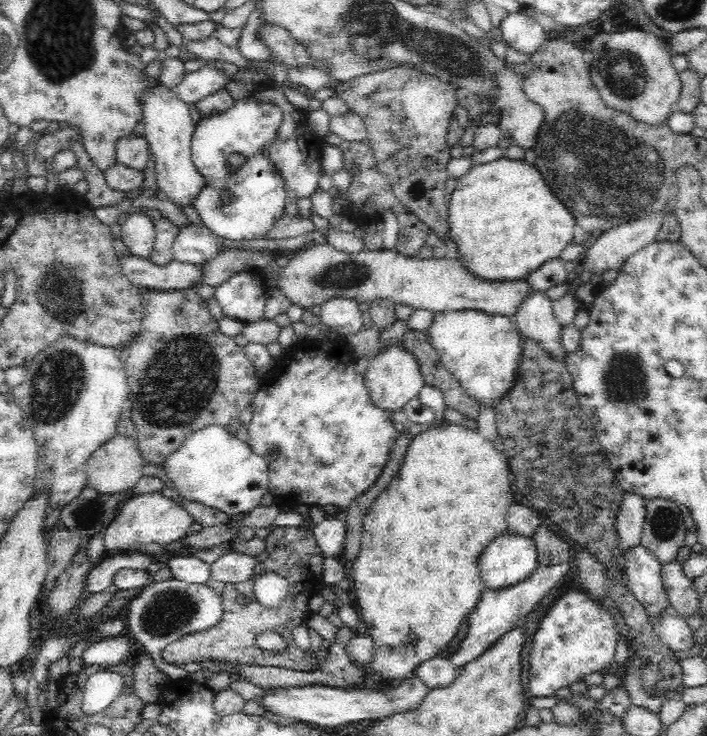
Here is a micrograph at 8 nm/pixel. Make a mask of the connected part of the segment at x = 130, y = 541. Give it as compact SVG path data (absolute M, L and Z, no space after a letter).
M159 490L131 497L118 511L113 522L104 531L105 550L114 552L124 550L129 553L128 548L134 544L154 544L154 542L171 547L172 543L179 542L188 532L188 528L194 524L194 519L179 502L174 502L170 496L162 494Z

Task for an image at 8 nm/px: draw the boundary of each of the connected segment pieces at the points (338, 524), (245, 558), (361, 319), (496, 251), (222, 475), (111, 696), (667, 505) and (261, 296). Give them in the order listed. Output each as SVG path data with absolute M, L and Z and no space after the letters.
M337 515L333 520L326 519L311 527L323 556L338 557L347 531L343 517Z
M231 550L219 556L211 564L210 576L218 582L238 584L250 578L257 564L254 556Z
M343 297L322 304L319 319L327 327L347 336L362 330L366 321L365 315L359 310L358 301Z
M502 157L488 164L474 165L464 176L457 178L454 185L448 202L448 233L451 241L456 243L464 267L487 282L524 280L540 266L560 257L578 231L574 215L552 194L534 164L530 165L524 159Z
M208 424L200 430L193 431L176 451L166 456L164 464L160 467L171 481L167 486L174 487L180 496L221 510L235 519L260 505L260 499L269 490L269 465L264 461L264 456L254 454L246 443L236 437L236 434L230 434L217 424Z
M116 671L95 672L85 682L82 710L84 715L95 716L109 706L122 692L124 681Z
M667 498L645 499L645 522L641 534L641 544L656 557L660 564L675 562L685 553L684 536L687 528L684 525L682 506Z
M259 269L238 272L215 287L215 299L225 317L244 324L264 320L268 289L262 274Z

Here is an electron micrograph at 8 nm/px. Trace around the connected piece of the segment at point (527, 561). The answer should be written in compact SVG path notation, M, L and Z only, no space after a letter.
M506 532L490 541L490 544L483 548L477 560L479 578L484 587L498 590L508 588L526 580L539 565L537 559L537 548L532 537L518 536Z

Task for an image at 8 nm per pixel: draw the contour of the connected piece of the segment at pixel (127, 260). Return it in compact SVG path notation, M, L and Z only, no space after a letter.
M119 255L122 275L129 284L138 286L141 291L158 290L186 290L194 289L197 284L202 284L202 270L204 264L183 264L173 260L171 264L158 266L148 258L138 256Z

